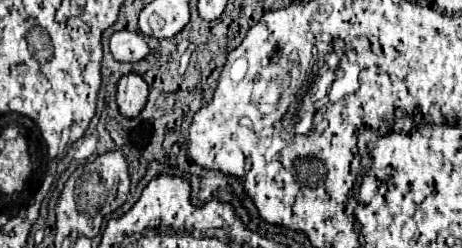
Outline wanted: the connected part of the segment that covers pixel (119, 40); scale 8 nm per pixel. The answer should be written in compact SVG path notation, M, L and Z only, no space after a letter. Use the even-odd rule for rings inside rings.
M116 31L110 37L110 53L116 61L136 63L148 55L148 45L140 33L134 31Z

